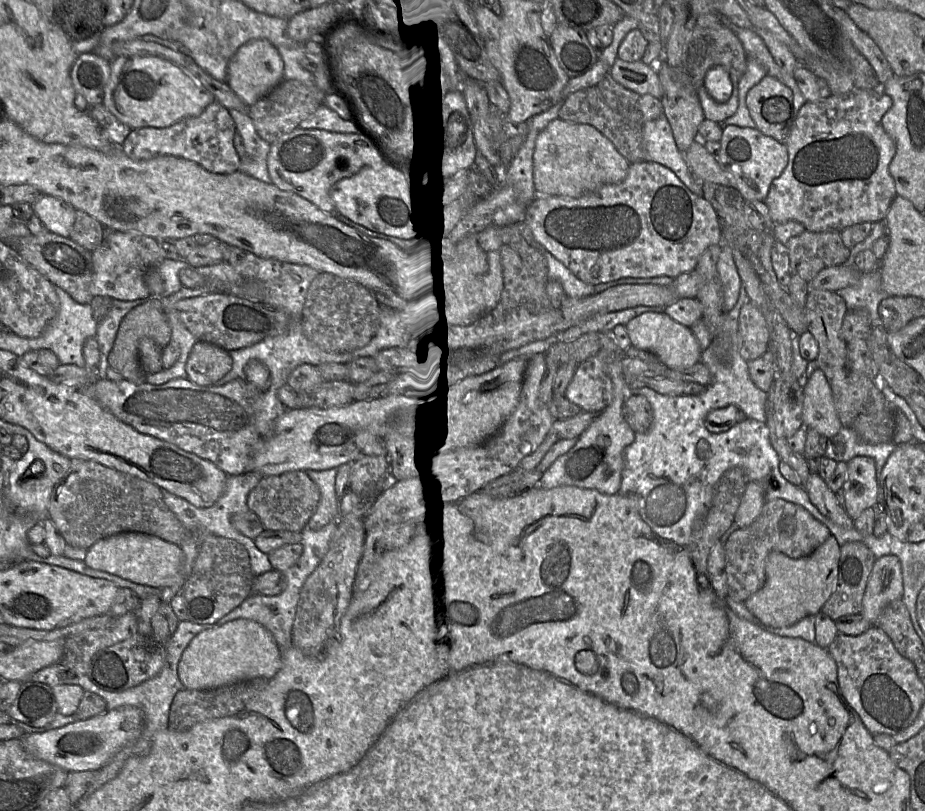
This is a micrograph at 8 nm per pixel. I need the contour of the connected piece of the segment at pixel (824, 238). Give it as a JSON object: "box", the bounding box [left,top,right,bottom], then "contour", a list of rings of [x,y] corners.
{"box":[786,230,850,282],"contour":[[[805,230],[786,244],[790,273],[811,282],[824,268],[846,263],[850,250],[846,248],[838,230],[810,232]]]}

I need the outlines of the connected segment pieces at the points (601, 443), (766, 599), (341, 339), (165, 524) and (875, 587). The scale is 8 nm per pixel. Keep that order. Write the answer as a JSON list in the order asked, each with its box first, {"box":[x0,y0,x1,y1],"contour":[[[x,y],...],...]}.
[{"box":[537,363,636,495],"contour":[[[621,363],[610,364],[607,367],[607,374],[613,383],[611,403],[598,413],[589,427],[578,437],[576,444],[542,473],[537,487],[552,489],[558,486],[574,486],[598,490],[609,495],[619,492],[624,467],[624,451],[633,443],[636,433],[625,421],[622,413],[629,389],[622,374]]]},{"box":[743,534,840,628],"contour":[[[830,534],[811,554],[799,559],[770,552],[765,564],[765,584],[743,601],[744,605],[764,625],[774,628],[788,627],[807,616],[816,615],[836,588],[840,547]]]},{"box":[301,272,380,353],"contour":[[[320,272],[311,282],[301,313],[303,335],[318,348],[341,353],[365,346],[380,322],[380,304],[369,289],[349,279]]]},{"box":[47,459,188,550],"contour":[[[70,459],[69,469],[51,493],[47,511],[68,545],[86,550],[100,539],[123,532],[145,533],[179,546],[188,536],[185,527],[164,502],[158,486],[92,460]]]},{"box":[862,555,902,625],"contour":[[[884,555],[873,564],[862,599],[862,616],[872,625],[892,601],[902,599],[901,563],[895,555]]]}]

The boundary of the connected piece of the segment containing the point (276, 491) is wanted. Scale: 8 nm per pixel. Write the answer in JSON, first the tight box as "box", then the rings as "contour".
{"box":[247,471,319,531],"contour":[[[290,471],[263,477],[248,495],[247,505],[260,518],[265,530],[301,531],[315,513],[319,500],[319,488],[306,472]]]}

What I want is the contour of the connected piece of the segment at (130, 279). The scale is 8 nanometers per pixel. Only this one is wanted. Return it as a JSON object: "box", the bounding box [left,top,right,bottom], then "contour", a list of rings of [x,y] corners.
{"box":[90,231,165,301],"contour":[[[109,231],[101,246],[91,252],[93,279],[90,292],[94,297],[125,301],[151,297],[144,282],[144,275],[147,270],[158,267],[165,259],[165,253],[158,240],[135,231]]]}

